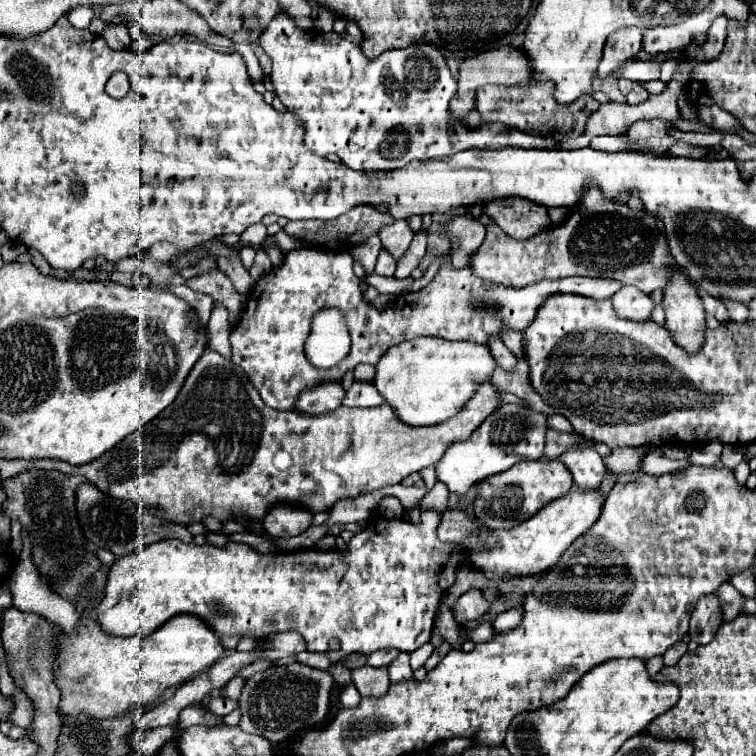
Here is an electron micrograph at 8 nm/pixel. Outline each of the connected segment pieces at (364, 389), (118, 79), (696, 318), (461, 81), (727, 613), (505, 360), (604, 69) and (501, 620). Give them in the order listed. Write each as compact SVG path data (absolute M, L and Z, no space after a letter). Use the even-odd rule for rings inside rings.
M358 381L352 383L342 401L342 405L346 407L378 407L384 403L386 401L380 397L380 393L372 383L358 383Z
M115 72L106 84L106 92L115 99L121 99L127 95L130 88L128 76L123 72Z
M672 273L664 291L662 307L666 311L666 329L684 351L698 353L700 345L704 345L706 311L694 283L680 273Z
M498 47L498 49L490 49L484 53L478 53L476 57L464 59L460 63L460 71L458 71L458 91L456 97L450 101L450 113L454 119L462 121L472 109L474 109L474 91L482 85L494 83L494 85L524 85L530 81L530 61L526 59L526 55L520 49L514 47Z
M730 583L720 585L716 589L716 595L720 597L720 605L724 605L724 623L736 619L740 613L740 607L744 603L744 597Z
M494 337L488 343L488 347L498 366L506 370L513 369L516 366L518 359L508 350L501 339Z
M628 27L612 33L604 47L604 57L598 67L598 77L606 79L620 69L620 65L638 55L642 47L642 31L638 27Z
M516 607L516 609L510 609L510 611L500 613L494 619L492 629L494 629L494 633L506 633L506 631L514 629L520 621L522 621L522 607Z

